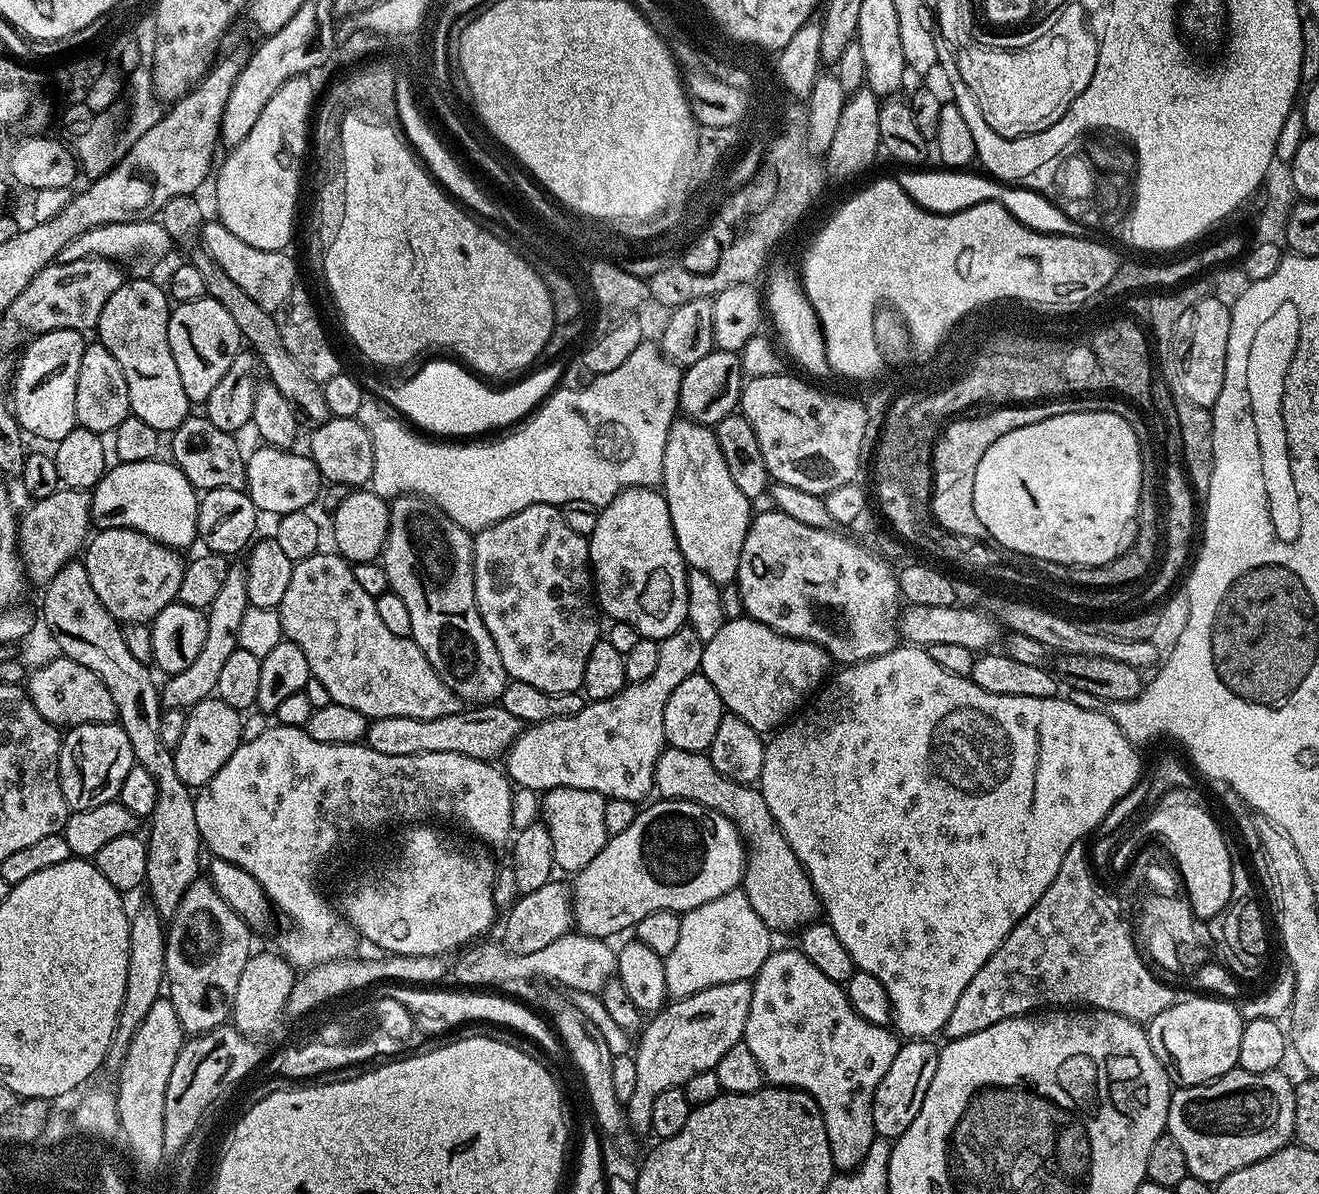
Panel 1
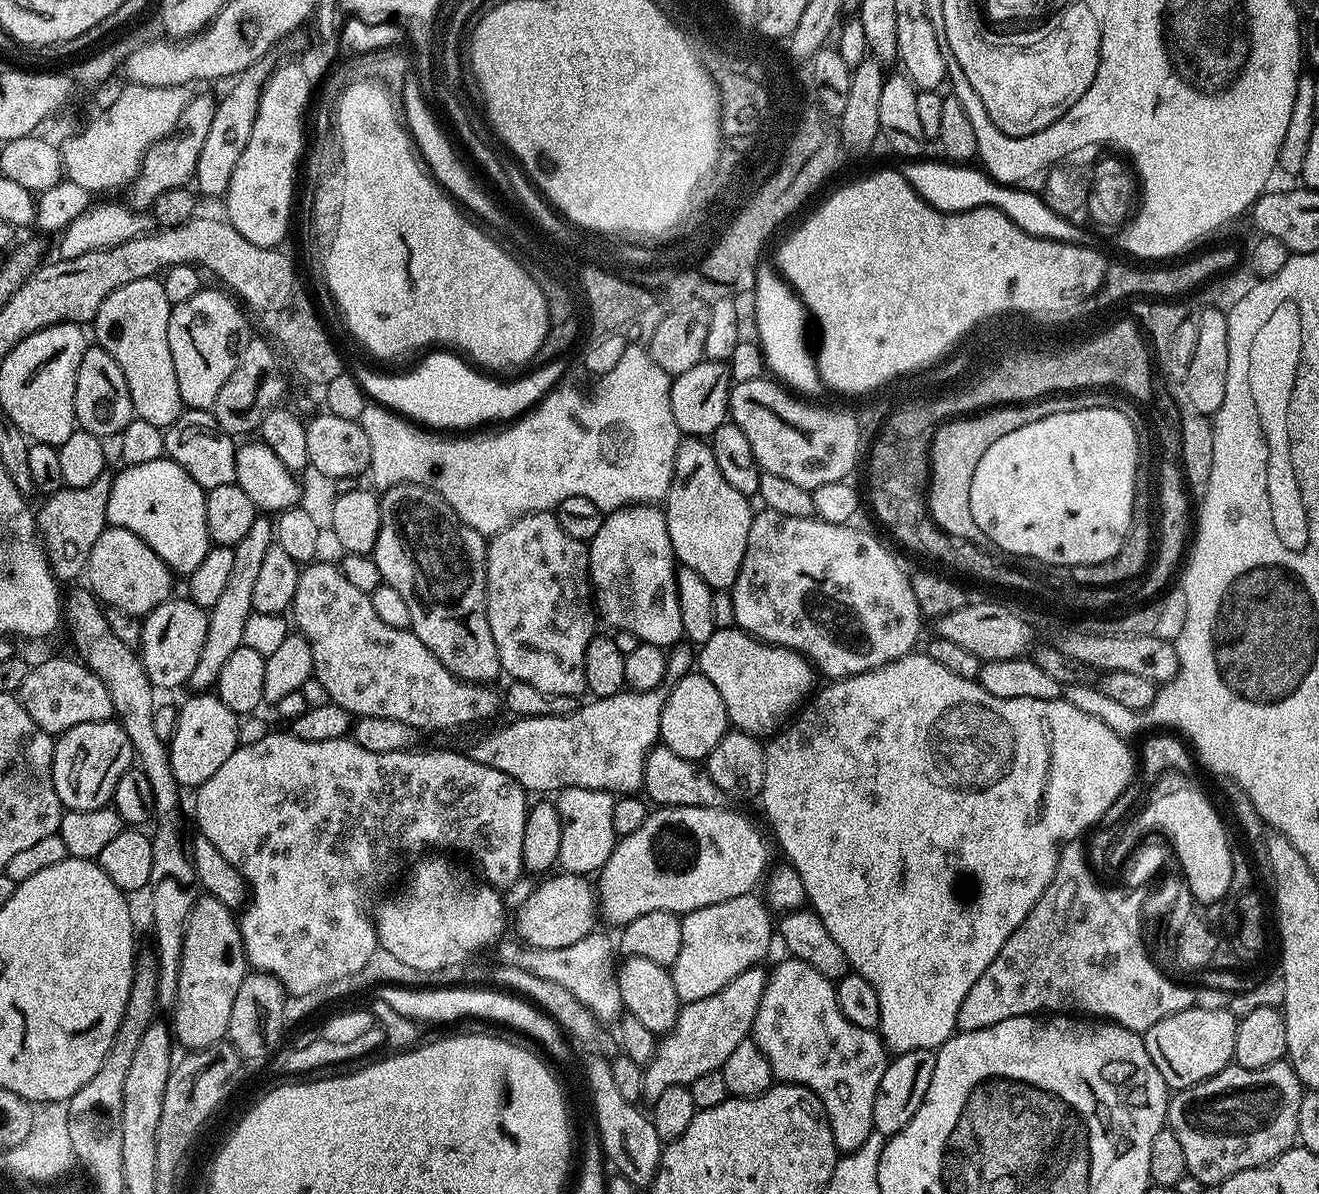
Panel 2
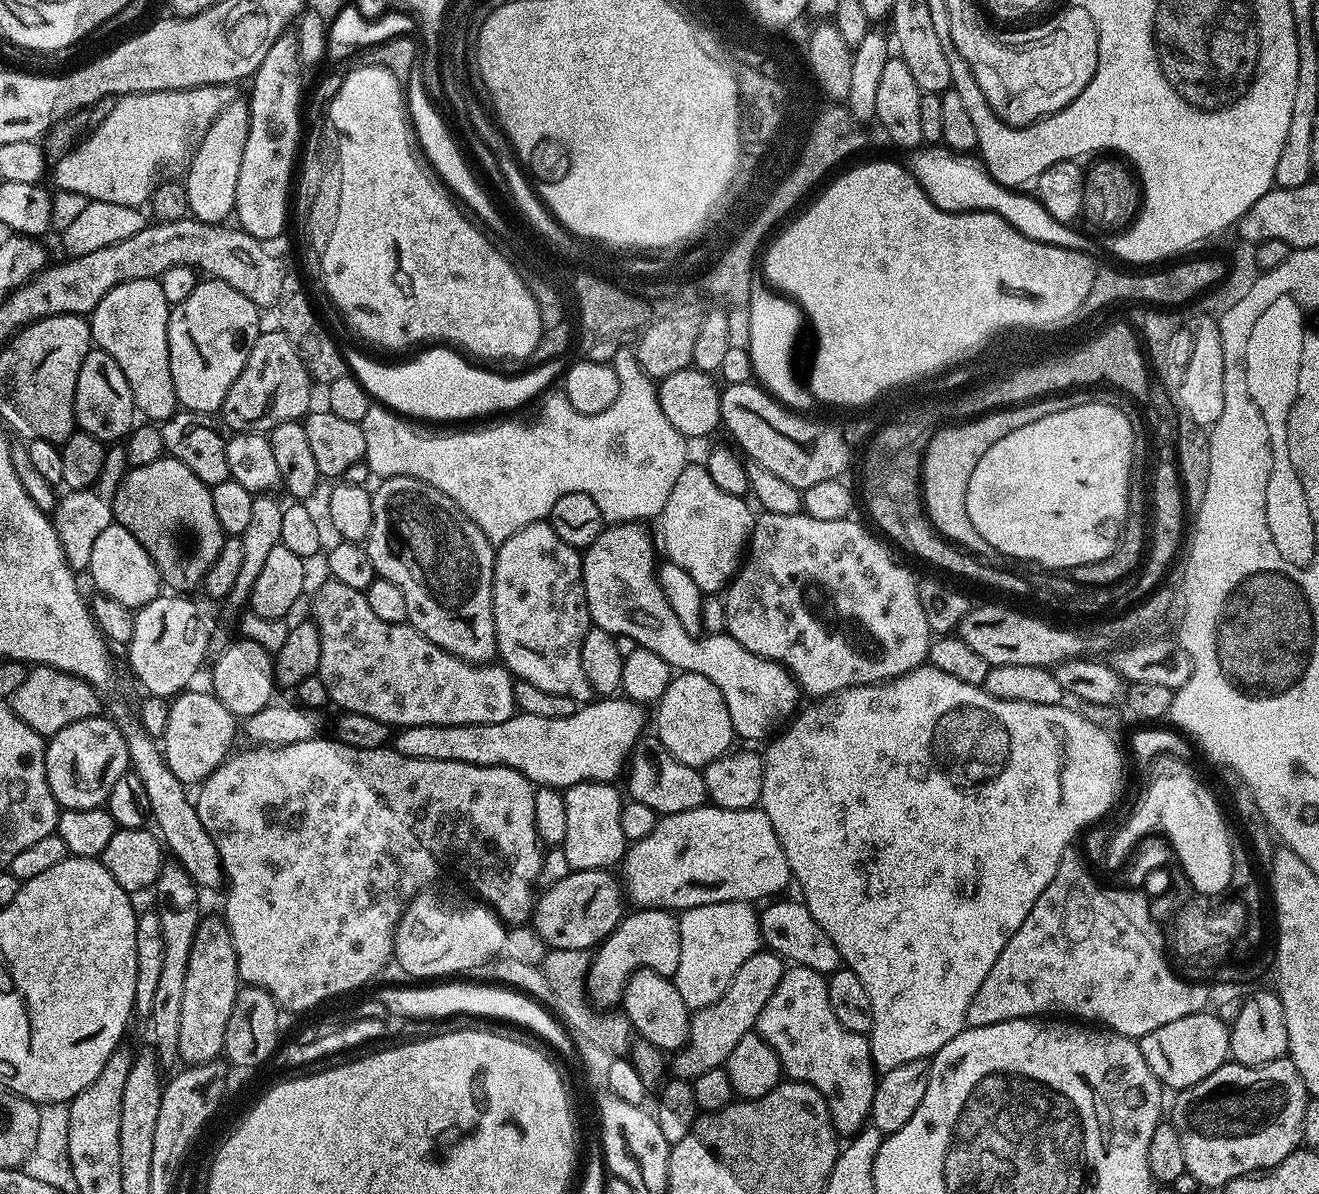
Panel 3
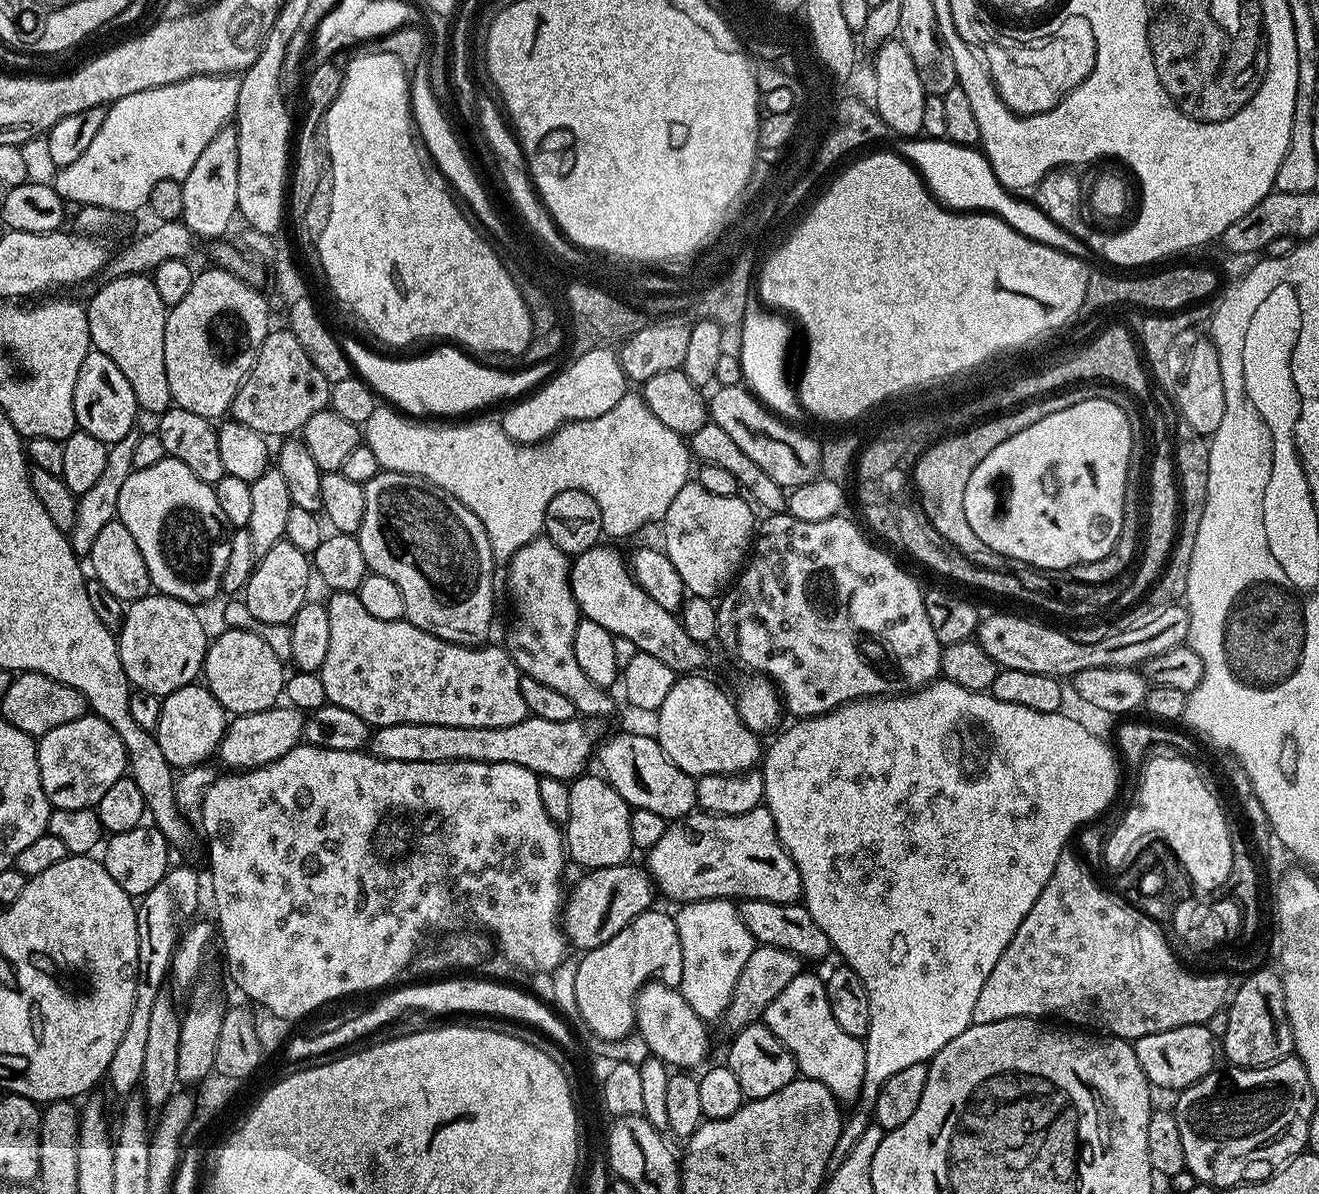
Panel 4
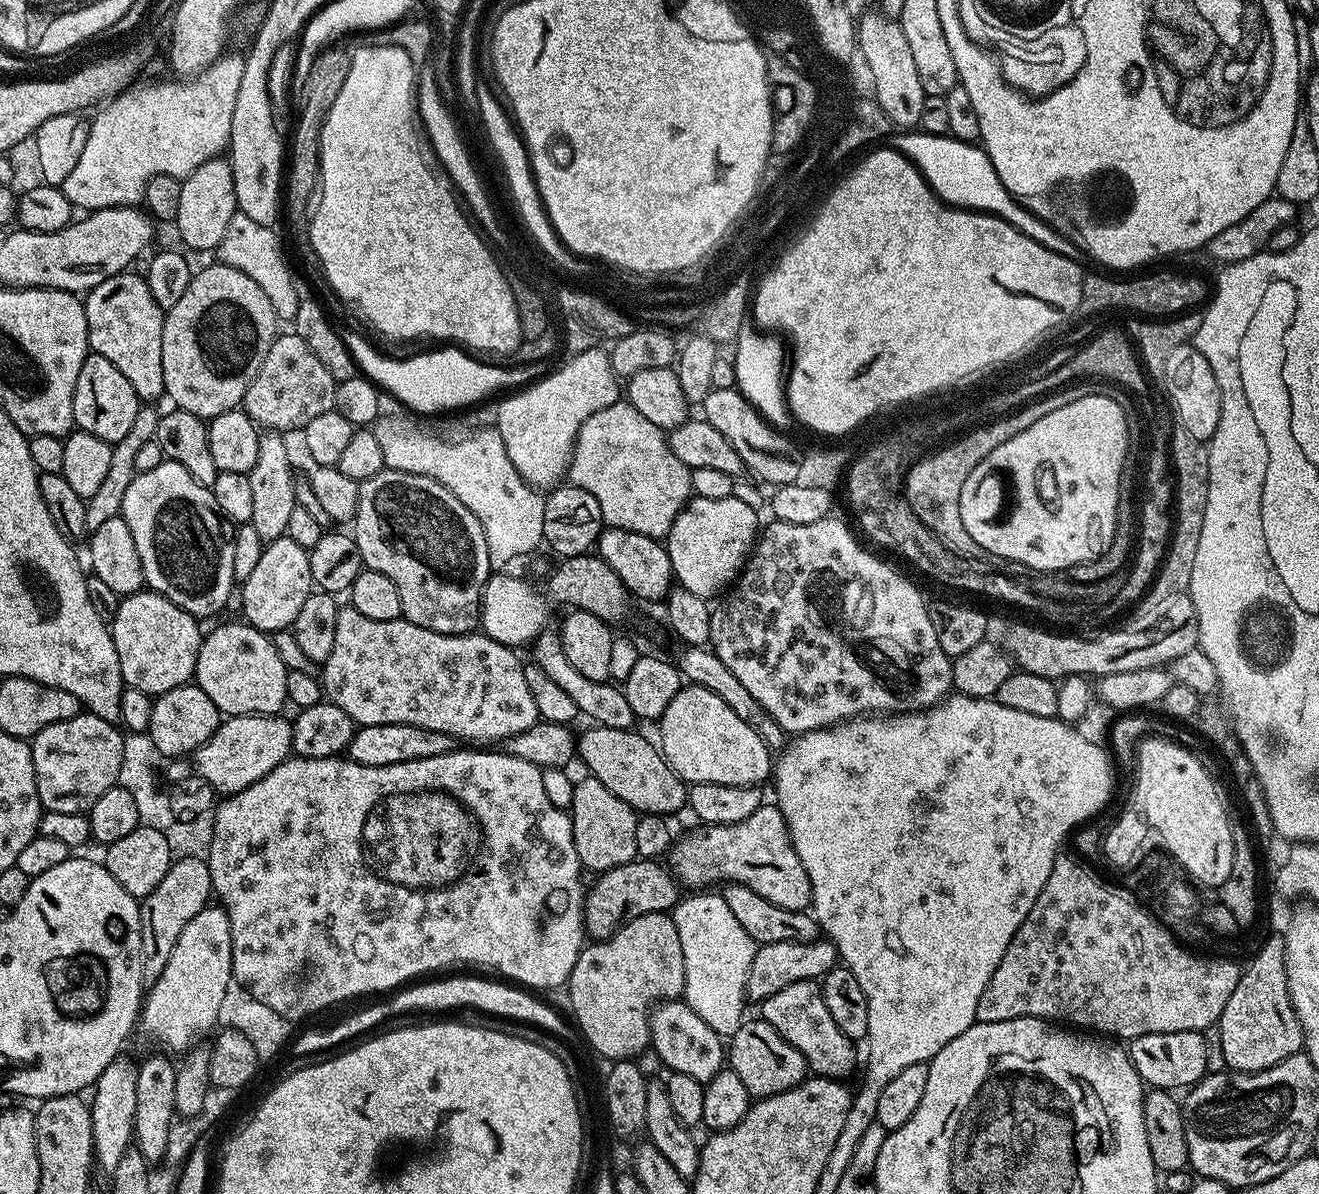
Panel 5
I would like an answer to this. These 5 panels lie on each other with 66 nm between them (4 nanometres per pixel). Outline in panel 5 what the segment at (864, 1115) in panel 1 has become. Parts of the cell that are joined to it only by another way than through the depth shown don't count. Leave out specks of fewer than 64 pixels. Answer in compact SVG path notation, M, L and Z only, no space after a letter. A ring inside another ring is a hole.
M817 981L790 982L790 986L778 990L778 994L770 994L770 998L766 998L759 1008L762 1019L770 1022L770 1026L774 1026L774 1030L778 1030L778 1034L782 1034L782 1038L786 1038L786 1042L790 1042L790 1046L794 1046L794 1050L798 1050L802 1058L806 1058L809 1069L815 1075L829 1076L831 1080L844 1080L855 1070L857 1045L850 1038L846 1038L846 1034L838 1030L834 1018L830 1018L830 1010L826 1010L826 1002L822 1002Z

